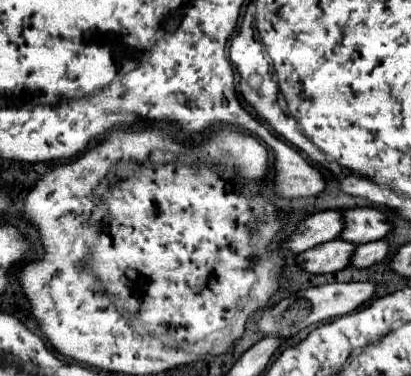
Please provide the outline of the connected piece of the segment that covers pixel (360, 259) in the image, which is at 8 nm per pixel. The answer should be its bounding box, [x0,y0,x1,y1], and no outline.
[350,239,392,267]

